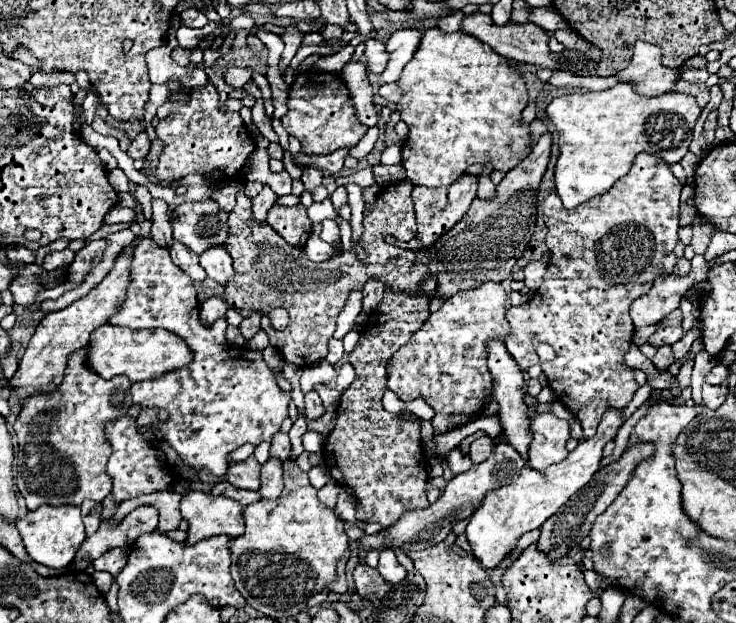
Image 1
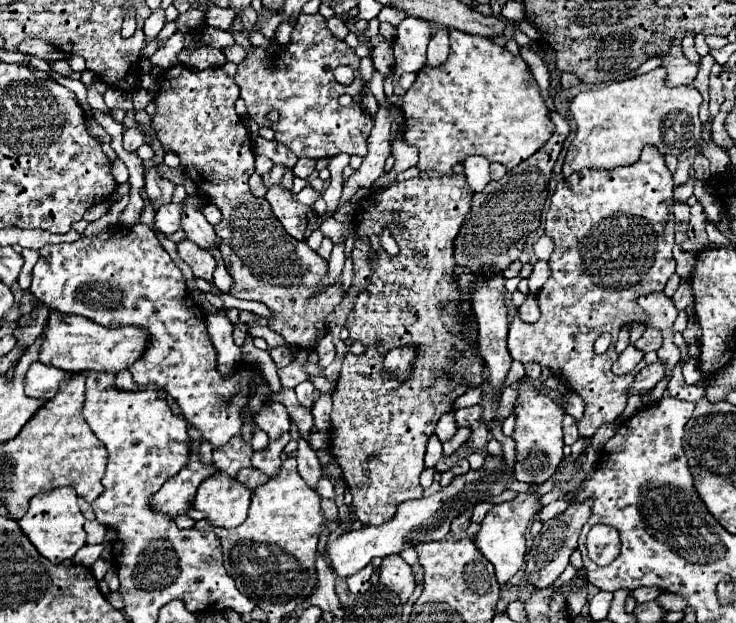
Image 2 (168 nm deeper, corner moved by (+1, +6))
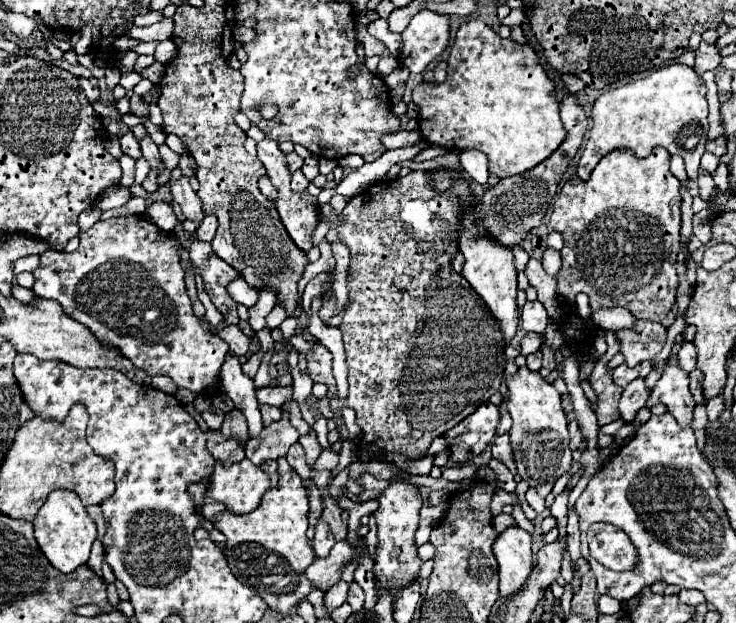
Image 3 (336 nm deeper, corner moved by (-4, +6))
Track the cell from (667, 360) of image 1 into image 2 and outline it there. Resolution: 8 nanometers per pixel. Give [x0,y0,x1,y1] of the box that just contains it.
[631,359,665,393]

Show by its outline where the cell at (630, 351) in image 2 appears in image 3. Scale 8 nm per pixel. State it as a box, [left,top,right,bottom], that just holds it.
[612,363,640,389]

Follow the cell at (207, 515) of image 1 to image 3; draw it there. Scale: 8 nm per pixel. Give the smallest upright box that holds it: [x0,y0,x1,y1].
[206,459,268,515]

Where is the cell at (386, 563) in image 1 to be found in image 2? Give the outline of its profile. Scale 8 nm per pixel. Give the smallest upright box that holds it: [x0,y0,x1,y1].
[379,555,415,603]

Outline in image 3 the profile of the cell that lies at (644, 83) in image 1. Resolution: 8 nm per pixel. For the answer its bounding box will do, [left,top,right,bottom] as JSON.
[696,43,720,75]

